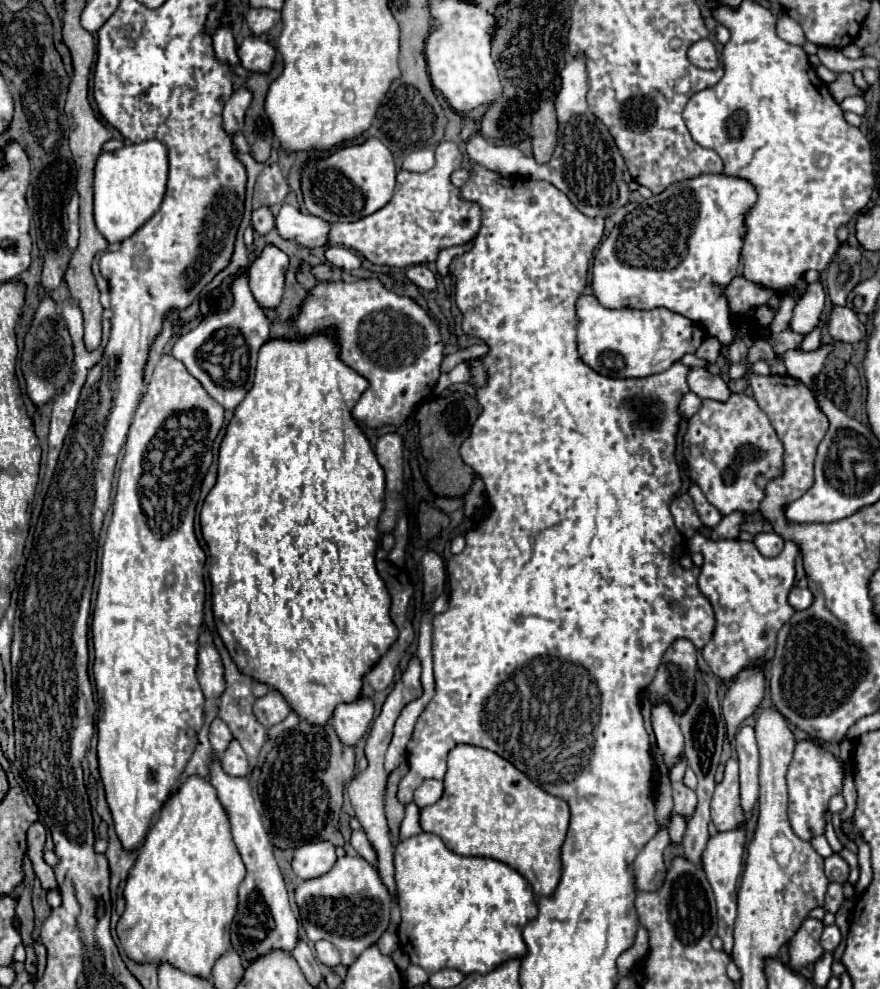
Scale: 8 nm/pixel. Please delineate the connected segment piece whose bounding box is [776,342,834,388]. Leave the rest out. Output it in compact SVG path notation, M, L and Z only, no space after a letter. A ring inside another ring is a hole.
M822 342L816 350L812 352L804 352L800 348L796 350L788 350L784 354L778 354L776 358L784 362L788 376L804 382L808 388L812 388L812 380L814 376L820 374L820 370L824 368L826 358L834 352L834 344L830 342Z

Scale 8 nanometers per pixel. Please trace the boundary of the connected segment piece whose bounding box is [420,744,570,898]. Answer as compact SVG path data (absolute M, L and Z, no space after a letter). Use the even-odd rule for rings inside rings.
M460 744L456 746L450 754L448 754L448 772L446 772L446 778L444 778L444 796L432 804L432 806L426 806L422 808L422 814L420 814L420 826L424 832L432 832L436 836L440 836L444 840L444 844L456 852L456 854L462 854L462 856L486 856L486 858L494 858L494 860L500 860L508 866L512 866L514 870L518 870L534 888L534 894L540 898L540 896L552 896L560 878L562 878L562 844L564 844L564 838L566 838L566 830L568 830L568 818L570 818L570 810L568 810L568 804L562 800L562 798L556 798L548 792L544 792L540 786L536 786L526 774L522 774L516 766L512 766L508 760L500 758L498 754L486 750L486 748L480 748L480 746L470 746L470 744Z

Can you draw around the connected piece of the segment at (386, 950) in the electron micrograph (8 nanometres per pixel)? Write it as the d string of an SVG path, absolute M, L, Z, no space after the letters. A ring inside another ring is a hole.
M384 932L384 934L378 938L376 946L380 948L382 954L392 954L392 952L398 948L398 936L396 936L396 934L390 934L390 932Z

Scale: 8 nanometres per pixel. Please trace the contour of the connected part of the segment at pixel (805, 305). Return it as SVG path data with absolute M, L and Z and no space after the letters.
M820 280L808 284L806 292L798 298L794 312L792 312L792 320L790 320L790 328L794 332L800 334L808 334L818 322L820 322L820 314L824 310L824 302L826 302L826 292Z

